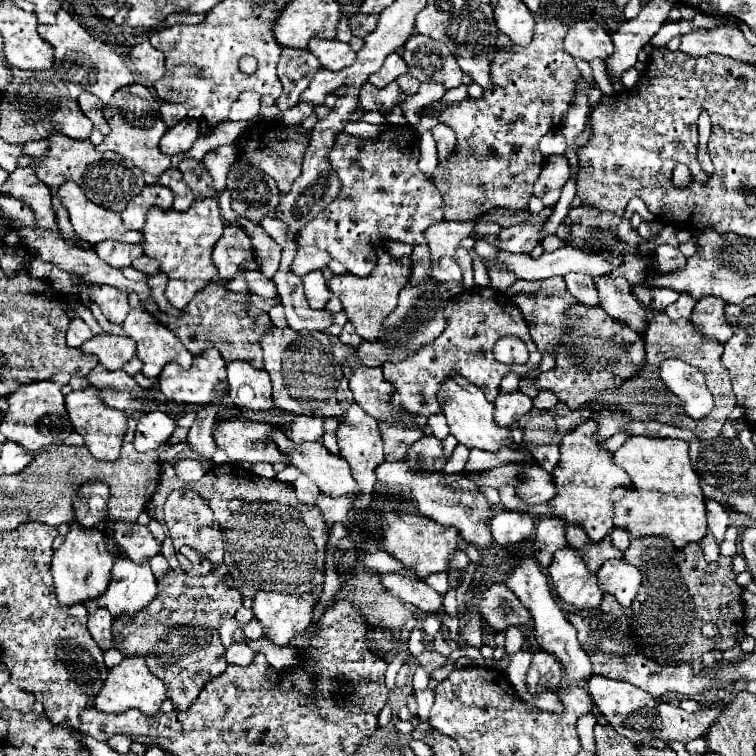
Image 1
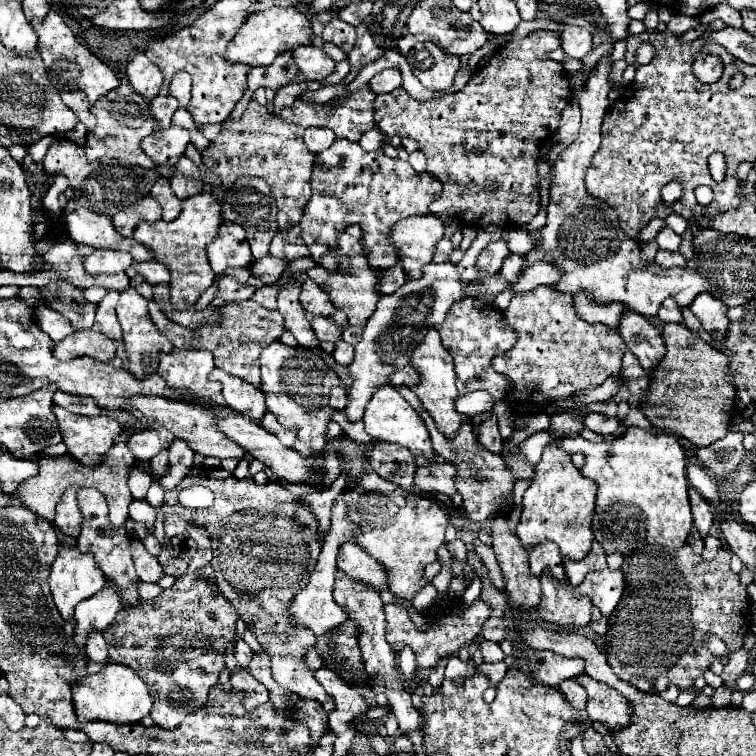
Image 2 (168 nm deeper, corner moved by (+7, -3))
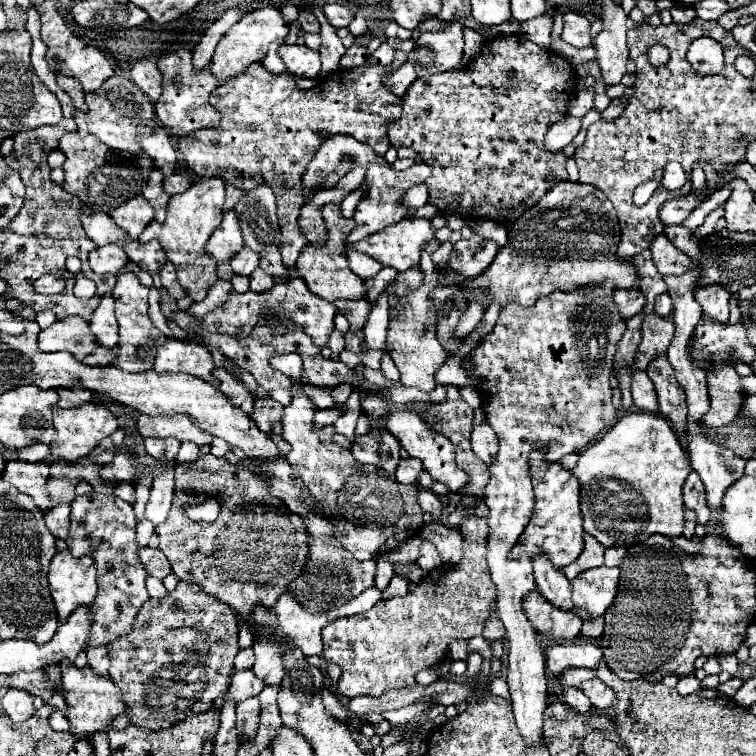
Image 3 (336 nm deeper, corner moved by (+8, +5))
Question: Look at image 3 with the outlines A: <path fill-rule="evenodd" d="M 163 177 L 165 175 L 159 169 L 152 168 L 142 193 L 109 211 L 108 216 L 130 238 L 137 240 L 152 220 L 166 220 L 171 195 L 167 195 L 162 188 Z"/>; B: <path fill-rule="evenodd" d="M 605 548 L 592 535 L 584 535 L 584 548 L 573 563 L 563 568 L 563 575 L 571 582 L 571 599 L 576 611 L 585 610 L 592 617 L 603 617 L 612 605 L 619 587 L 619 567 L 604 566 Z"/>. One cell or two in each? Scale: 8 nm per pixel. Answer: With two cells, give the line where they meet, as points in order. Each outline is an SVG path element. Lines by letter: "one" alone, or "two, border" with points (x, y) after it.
A: two, border (141, 193), (143, 198), (153, 208), (154, 219)
B: two, border (603, 566), (582, 570), (570, 581)

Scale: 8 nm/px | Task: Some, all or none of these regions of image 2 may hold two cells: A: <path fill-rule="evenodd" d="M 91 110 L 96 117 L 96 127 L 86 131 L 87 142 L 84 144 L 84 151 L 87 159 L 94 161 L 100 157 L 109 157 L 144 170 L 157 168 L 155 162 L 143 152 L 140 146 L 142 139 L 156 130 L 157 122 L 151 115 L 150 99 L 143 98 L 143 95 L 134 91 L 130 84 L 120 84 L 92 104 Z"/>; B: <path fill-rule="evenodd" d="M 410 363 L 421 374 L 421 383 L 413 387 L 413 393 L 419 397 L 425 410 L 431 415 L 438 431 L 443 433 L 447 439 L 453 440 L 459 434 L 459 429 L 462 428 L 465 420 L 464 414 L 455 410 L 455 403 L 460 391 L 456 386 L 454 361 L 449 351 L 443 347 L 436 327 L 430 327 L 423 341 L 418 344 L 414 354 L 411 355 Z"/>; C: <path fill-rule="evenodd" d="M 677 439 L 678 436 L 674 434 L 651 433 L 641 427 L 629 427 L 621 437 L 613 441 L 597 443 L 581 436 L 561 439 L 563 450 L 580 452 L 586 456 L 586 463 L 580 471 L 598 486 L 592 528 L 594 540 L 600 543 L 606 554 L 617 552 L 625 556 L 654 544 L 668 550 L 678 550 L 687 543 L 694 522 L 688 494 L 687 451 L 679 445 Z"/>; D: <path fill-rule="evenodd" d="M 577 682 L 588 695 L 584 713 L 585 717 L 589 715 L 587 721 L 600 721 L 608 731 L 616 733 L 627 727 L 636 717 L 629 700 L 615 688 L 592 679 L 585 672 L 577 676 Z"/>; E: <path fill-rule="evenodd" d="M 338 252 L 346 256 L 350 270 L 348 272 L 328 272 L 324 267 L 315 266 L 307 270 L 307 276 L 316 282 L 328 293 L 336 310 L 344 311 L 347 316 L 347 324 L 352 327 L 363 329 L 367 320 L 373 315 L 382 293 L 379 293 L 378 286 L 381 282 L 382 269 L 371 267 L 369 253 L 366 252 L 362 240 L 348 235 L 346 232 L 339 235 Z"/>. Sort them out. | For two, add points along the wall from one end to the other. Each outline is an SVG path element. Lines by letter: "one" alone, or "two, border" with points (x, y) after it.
A: one
B: one
C: one
D: one
E: one

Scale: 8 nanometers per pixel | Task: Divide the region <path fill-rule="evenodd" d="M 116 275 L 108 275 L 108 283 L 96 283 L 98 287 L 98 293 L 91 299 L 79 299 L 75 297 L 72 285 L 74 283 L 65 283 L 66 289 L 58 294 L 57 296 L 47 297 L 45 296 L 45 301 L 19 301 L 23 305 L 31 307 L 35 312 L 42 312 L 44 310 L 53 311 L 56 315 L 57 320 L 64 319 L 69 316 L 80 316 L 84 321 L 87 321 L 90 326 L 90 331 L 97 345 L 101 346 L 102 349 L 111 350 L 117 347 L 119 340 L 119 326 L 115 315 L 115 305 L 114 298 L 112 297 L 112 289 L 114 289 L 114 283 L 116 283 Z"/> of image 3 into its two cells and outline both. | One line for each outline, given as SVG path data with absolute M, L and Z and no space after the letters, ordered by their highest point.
M108 275L108 283L96 283L98 287L98 293L91 299L79 299L75 297L72 285L74 283L65 283L66 289L57 296L47 297L45 301L19 301L23 305L31 307L35 312L42 312L44 310L53 311L57 320L64 319L69 316L80 316L84 321L90 323L94 311L98 308L102 297L112 293L114 289L114 283L116 283L116 275Z
M111 294L102 297L89 326L95 342L102 349L111 350L117 347L119 326L115 315L114 298Z

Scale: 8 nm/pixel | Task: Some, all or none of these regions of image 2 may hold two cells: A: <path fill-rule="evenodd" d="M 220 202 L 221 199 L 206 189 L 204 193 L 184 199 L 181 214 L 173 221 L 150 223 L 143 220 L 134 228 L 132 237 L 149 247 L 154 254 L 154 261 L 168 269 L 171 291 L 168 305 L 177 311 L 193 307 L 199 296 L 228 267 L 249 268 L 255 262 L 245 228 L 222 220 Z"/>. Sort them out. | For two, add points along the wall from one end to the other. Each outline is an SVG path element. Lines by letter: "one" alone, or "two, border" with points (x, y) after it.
A: two, border (222, 220), (214, 238), (205, 247), (209, 266), (216, 277)

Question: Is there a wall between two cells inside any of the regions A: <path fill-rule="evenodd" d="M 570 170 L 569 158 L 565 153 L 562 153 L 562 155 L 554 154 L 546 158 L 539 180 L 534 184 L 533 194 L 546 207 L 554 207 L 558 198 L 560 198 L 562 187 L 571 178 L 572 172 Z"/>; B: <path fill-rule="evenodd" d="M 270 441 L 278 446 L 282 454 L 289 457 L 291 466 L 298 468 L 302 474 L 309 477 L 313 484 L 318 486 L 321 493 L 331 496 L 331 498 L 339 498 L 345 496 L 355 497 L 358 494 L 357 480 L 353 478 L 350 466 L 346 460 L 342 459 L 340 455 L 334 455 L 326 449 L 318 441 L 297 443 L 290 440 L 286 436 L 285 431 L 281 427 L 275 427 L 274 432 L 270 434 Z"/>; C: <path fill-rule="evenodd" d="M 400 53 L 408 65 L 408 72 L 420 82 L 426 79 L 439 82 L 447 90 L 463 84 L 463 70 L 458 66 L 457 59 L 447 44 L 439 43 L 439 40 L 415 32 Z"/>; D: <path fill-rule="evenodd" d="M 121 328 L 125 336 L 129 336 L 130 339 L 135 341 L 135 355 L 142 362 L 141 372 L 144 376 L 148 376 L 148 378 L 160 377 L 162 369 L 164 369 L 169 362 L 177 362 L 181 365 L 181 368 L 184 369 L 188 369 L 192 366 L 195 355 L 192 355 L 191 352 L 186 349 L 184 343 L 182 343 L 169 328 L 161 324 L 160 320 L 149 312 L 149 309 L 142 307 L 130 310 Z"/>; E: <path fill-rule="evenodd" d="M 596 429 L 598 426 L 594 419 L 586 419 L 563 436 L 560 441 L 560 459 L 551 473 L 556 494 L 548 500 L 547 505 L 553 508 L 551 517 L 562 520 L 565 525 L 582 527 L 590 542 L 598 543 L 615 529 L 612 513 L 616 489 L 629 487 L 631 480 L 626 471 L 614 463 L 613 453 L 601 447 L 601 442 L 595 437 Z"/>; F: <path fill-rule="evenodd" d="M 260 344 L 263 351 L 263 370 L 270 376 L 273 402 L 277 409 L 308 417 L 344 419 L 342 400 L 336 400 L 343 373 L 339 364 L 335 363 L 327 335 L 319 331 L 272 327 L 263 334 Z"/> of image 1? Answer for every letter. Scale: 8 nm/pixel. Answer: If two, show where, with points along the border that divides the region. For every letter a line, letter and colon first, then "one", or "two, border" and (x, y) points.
A: one
B: one
C: one
D: one
E: one
F: one

